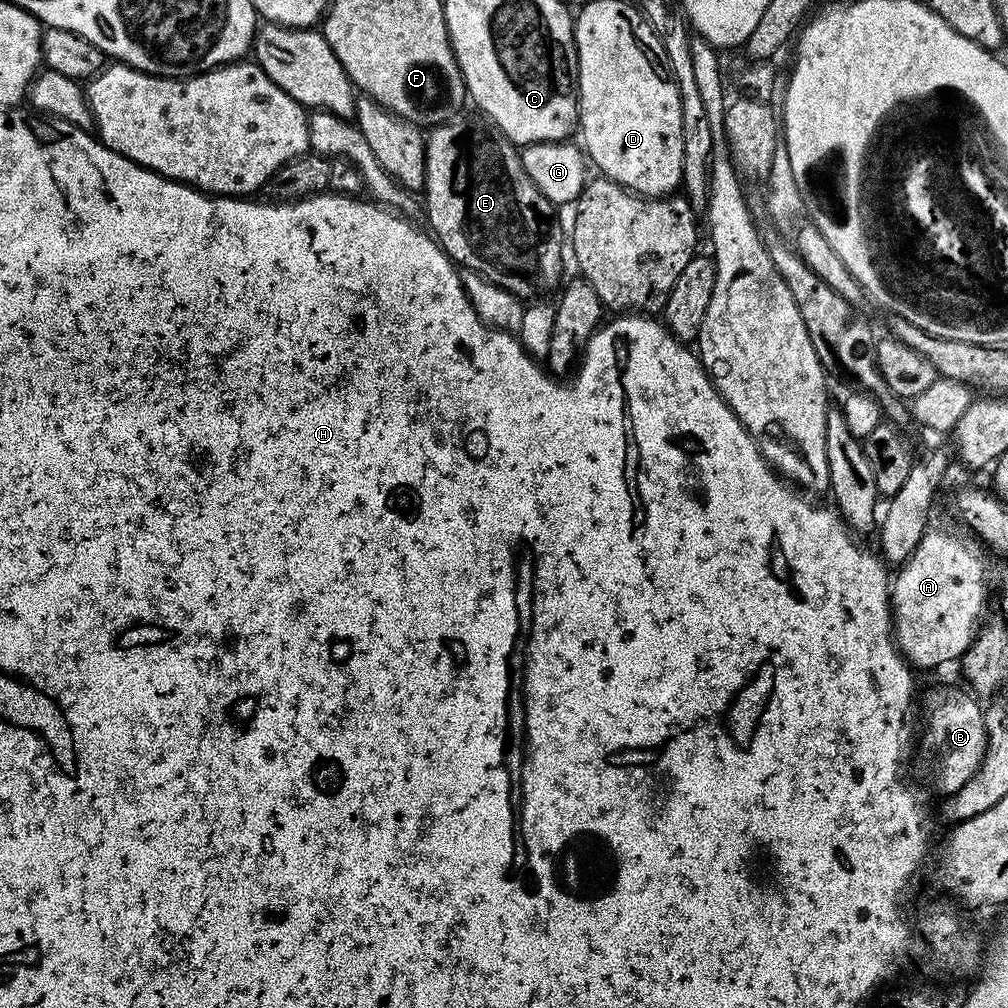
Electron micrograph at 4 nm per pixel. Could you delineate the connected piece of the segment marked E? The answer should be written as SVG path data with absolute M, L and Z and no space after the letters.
M487 118L479 119L452 120L449 124L438 125L432 133L430 131L427 133L424 146L426 170L424 171L424 187L422 189L424 204L428 207L429 225L427 224L427 227L436 243L443 248L453 264L469 272L478 272L482 276L487 276L490 282L494 282L494 286L502 286L502 290L520 297L521 301L528 302L541 294L547 293L544 292L547 288L554 287L553 289L555 289L561 283L560 275L564 272L564 252L566 256L566 236L560 230L557 209L541 194L538 186L534 186L534 182L530 182L530 174L526 174L526 170L520 161L520 148L513 144L491 120Z

